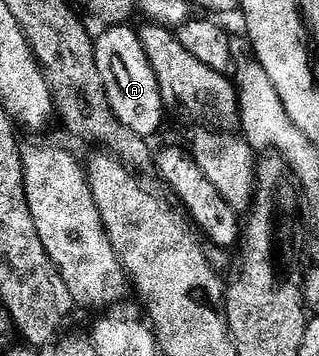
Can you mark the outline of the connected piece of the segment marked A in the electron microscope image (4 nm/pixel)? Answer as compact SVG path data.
M111 26L103 37L95 40L95 61L101 70L101 82L105 82L105 94L113 114L133 134L152 138L163 124L163 100L165 93L159 87L159 78L139 41L139 33L131 26Z

